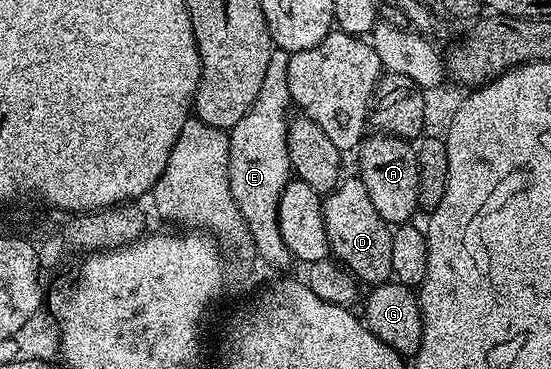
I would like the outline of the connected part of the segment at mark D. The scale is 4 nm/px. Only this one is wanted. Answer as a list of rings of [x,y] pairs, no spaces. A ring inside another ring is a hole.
[[[344,177],[334,190],[323,198],[323,223],[331,245],[331,254],[360,283],[378,284],[392,281],[392,227],[380,216],[377,208],[373,208],[373,200],[369,200],[369,192],[362,178]]]

